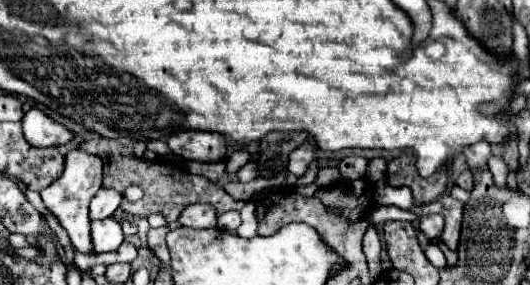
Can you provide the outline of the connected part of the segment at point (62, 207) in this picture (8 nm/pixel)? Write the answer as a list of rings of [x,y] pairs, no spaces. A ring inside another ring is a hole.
[[[75,149],[69,151],[65,157],[65,171],[59,179],[55,179],[47,189],[41,191],[43,203],[47,209],[59,219],[59,223],[67,229],[71,243],[81,253],[93,253],[93,241],[91,241],[91,219],[89,219],[89,201],[97,193],[103,181],[103,159],[99,155],[91,155],[87,151]]]

